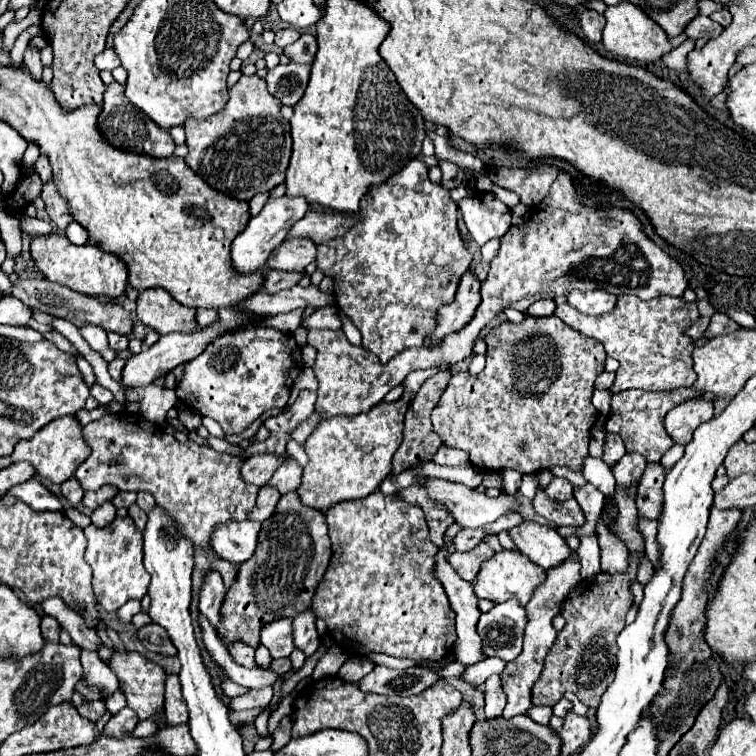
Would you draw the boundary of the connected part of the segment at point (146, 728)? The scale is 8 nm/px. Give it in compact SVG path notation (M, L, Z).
M153 717L145 721L140 721L131 733L131 736L145 738L153 736L161 727L156 723L157 718Z

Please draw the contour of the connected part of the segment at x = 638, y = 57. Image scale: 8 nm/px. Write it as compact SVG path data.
M621 2L617 6L609 6L607 12L603 14L607 18L607 24L603 28L603 46L605 50L621 60L629 60L635 64L649 64L661 60L665 54L673 50L667 34L659 28L659 24L653 24L649 16L645 16L635 4Z

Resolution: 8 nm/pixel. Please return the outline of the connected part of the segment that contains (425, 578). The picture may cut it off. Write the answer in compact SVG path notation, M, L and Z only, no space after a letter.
M373 492L365 498L331 506L325 512L325 518L333 544L333 556L321 584L315 590L313 610L321 620L325 620L337 646L343 648L343 652L355 656L383 652L395 658L411 660L439 660L451 654L457 640L455 612L449 606L443 586L433 576L435 554L439 548L429 540L429 528L423 510L399 500L395 494L383 496L381 492Z

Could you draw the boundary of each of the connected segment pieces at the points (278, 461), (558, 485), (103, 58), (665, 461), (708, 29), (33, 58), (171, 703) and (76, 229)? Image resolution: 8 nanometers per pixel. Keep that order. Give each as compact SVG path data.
M253 454L251 458L245 460L243 468L241 468L241 476L245 476L245 480L249 480L249 484L257 484L257 486L265 486L271 476L275 474L275 470L287 462L291 456L275 456L275 454Z
M557 478L557 480L553 480L553 482L545 488L545 494L551 496L553 502L563 502L569 500L569 498L573 498L573 486L571 486L567 480Z
M107 48L105 52L101 52L101 54L95 58L95 66L97 66L99 70L113 70L113 68L121 66L121 60L119 60L119 56L115 54L113 48Z
M675 444L675 446L661 458L661 466L663 466L665 470L669 470L681 456L683 456L683 446L681 446L681 444Z
M697 16L693 20L693 24L689 24L689 28L685 28L685 34L689 38L693 38L693 40L697 40L697 38L711 40L711 38L719 36L721 30L723 30L723 26L717 24L717 22L713 22L709 16Z
M28 46L24 52L23 63L29 70L33 79L37 81L42 80L43 64L41 63L38 50L35 50L35 48L29 48Z
M171 674L165 682L165 720L171 726L187 724L185 700L181 700L181 684L177 674Z
M75 220L69 222L69 226L65 228L65 236L67 236L73 244L87 244L87 230L85 230L81 224L77 224Z

